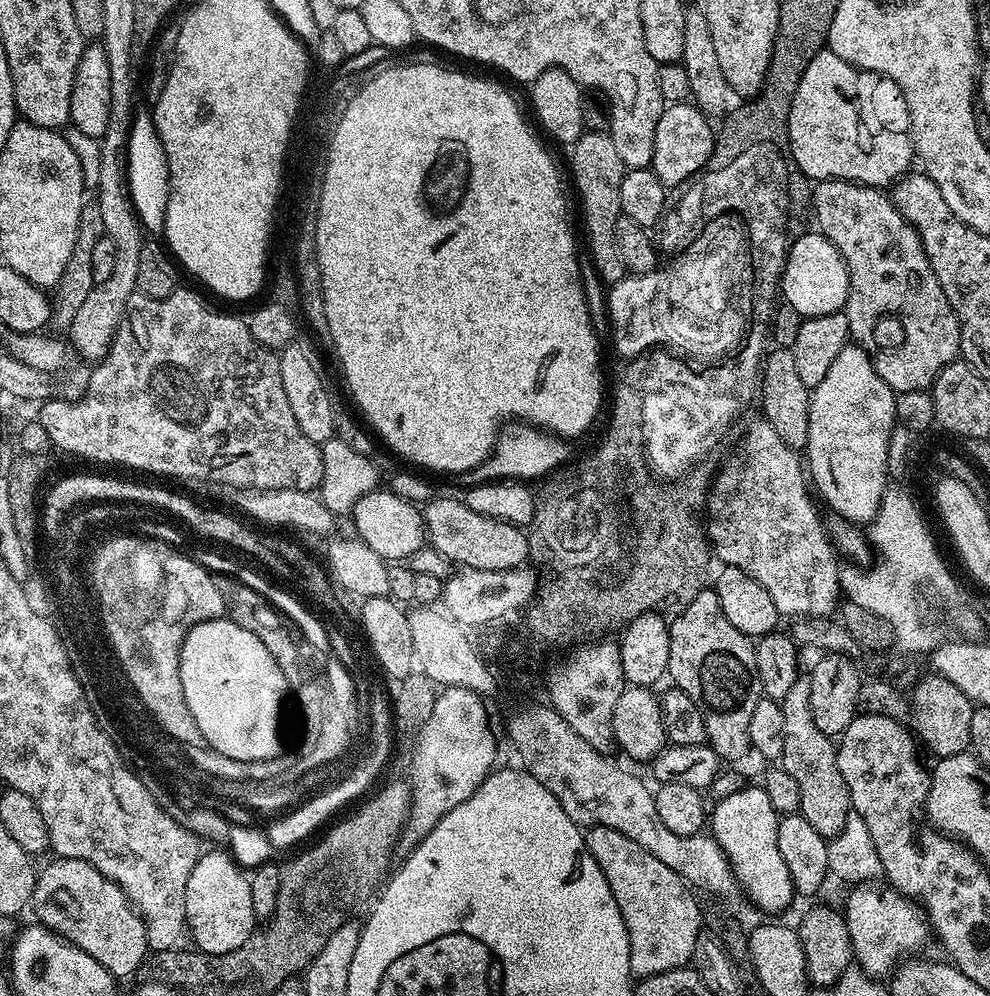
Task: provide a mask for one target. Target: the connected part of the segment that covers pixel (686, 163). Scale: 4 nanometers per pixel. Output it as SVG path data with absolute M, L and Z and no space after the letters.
M695 103L669 104L665 107L654 130L654 158L651 167L655 176L664 183L665 189L677 188L682 182L689 180L712 157L716 137L714 128L708 122L709 117Z

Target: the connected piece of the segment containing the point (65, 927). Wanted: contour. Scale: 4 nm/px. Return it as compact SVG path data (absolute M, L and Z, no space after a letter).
M65 856L52 858L44 869L39 869L31 907L36 908L35 919L39 923L90 954L114 977L134 975L144 955L149 955L148 925L143 916L132 907L120 886L90 866L90 862Z

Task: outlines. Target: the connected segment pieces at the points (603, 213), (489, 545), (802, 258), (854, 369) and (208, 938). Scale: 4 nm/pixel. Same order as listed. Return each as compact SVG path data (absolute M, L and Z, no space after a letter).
M585 131L583 136L571 145L572 176L576 179L576 192L580 195L580 208L584 211L584 228L588 231L588 248L605 285L616 284L626 275L622 254L616 245L616 223L622 215L620 211L620 187L626 171L618 150L614 147L609 133Z
M438 496L423 505L422 515L427 543L439 556L446 557L461 569L503 572L519 568L529 559L530 536L521 525L478 514L470 510L470 506L466 506L463 499L451 500L448 496Z
M808 230L792 241L788 256L784 260L784 271L778 285L782 300L789 304L797 317L821 316L843 309L848 297L848 271L846 262L838 250L819 231Z
M849 343L847 348L834 358L826 378L818 382L818 386L811 389L808 398L810 422L808 423L808 446L806 449L806 468L810 473L810 480L816 483L820 496L841 516L849 520L852 526L867 526L878 514L880 503L884 497L885 488L890 484L888 471L888 447L893 428L897 427L896 418L897 393L892 391L872 365L869 349L861 348L859 344Z
M205 851L194 866L194 870L190 870L190 878L186 882L186 918L190 940L192 936L193 942L196 943L193 945L209 956L221 956L238 950L252 937L253 932L257 931L258 917L252 901L251 879L246 875L245 869L237 864L227 851Z

